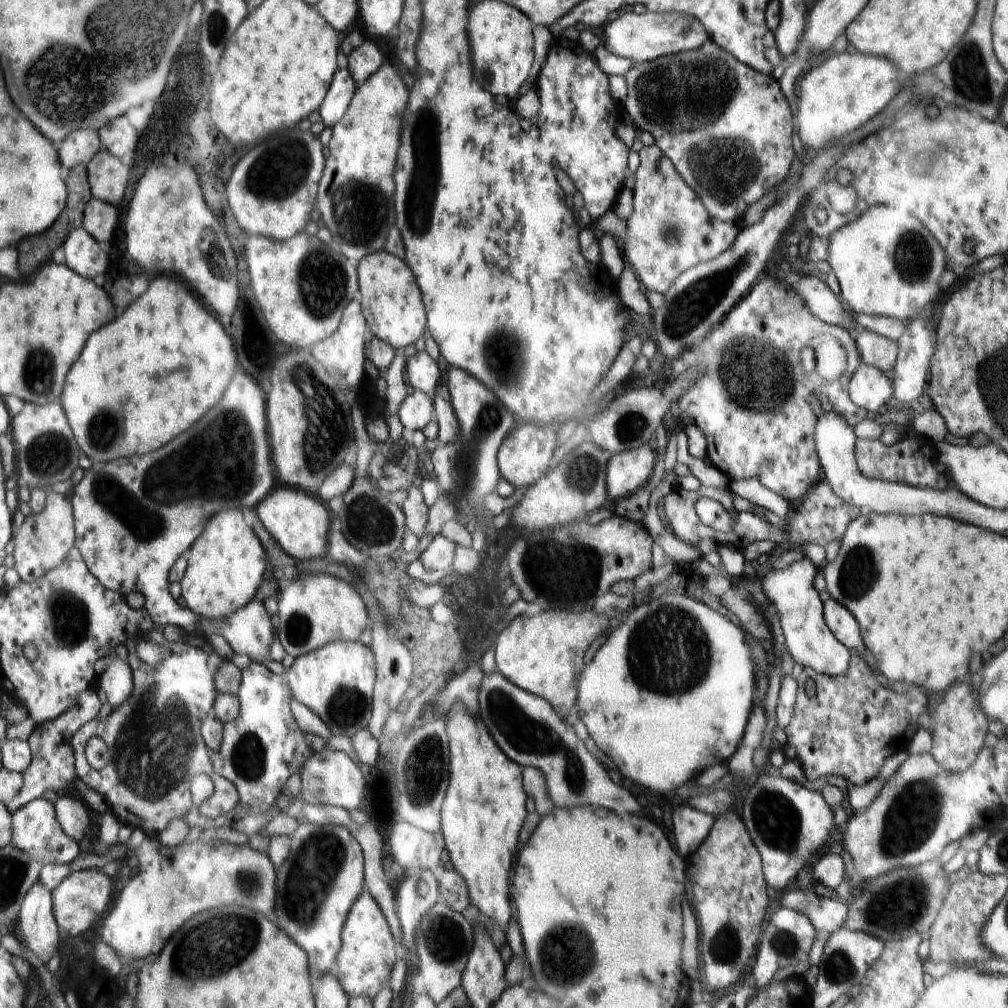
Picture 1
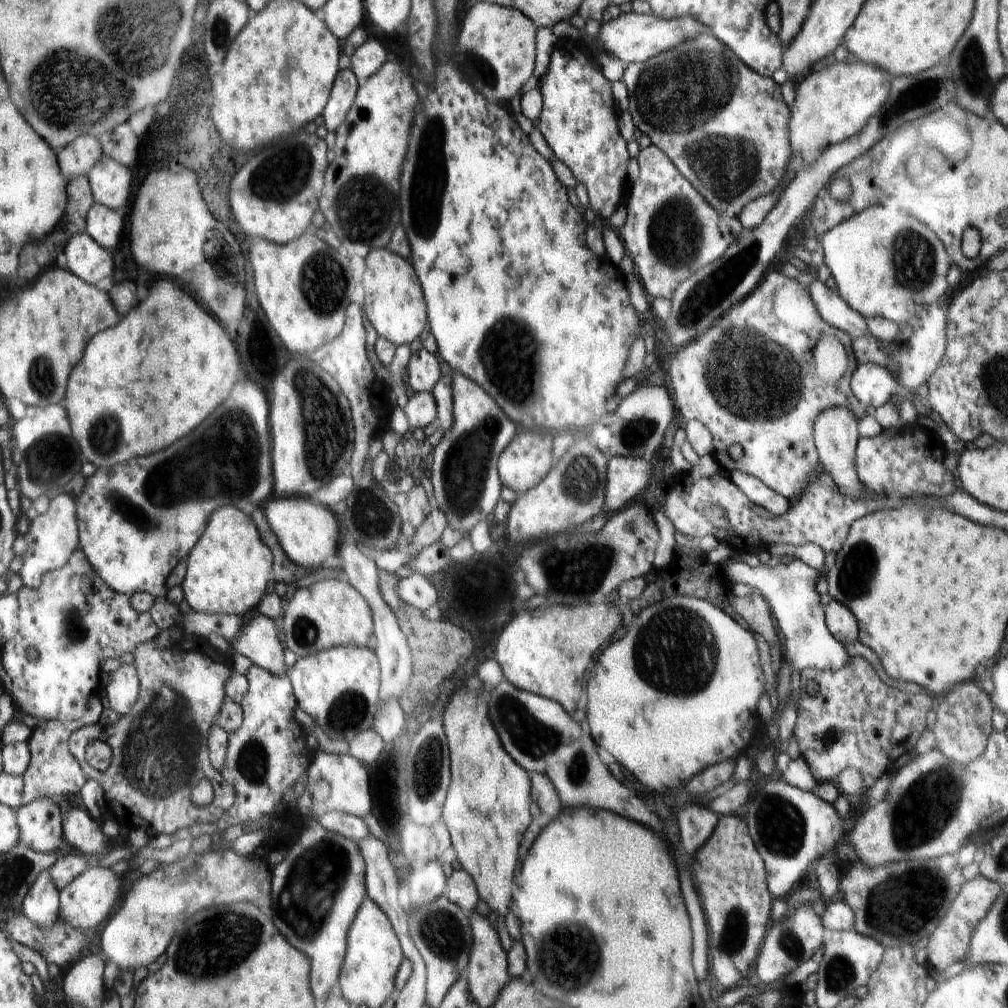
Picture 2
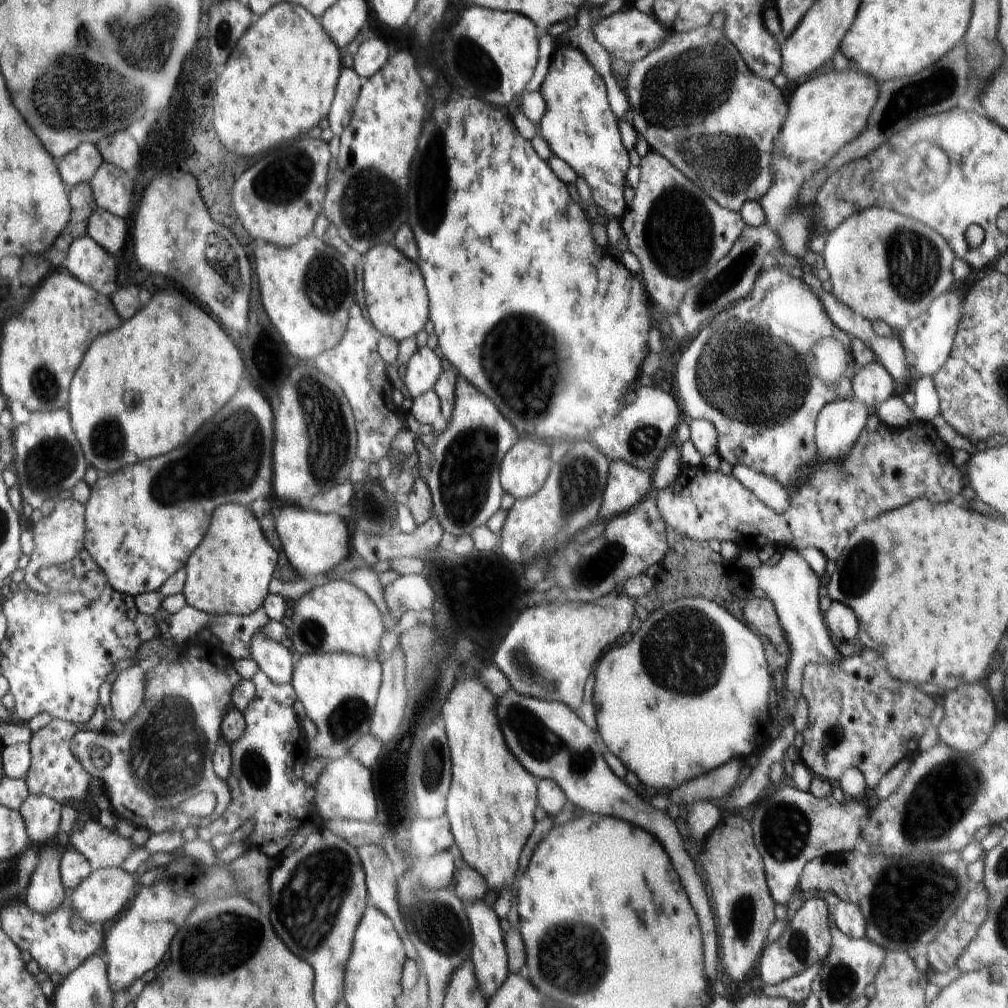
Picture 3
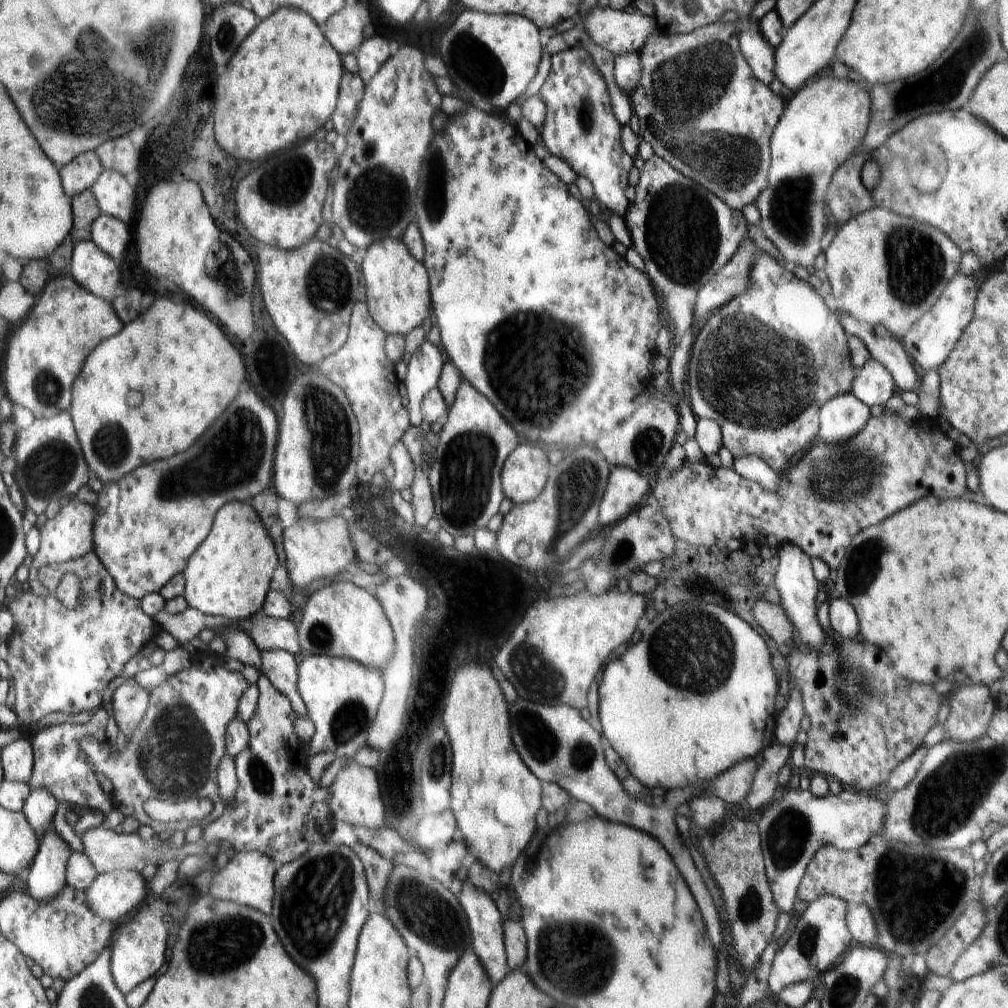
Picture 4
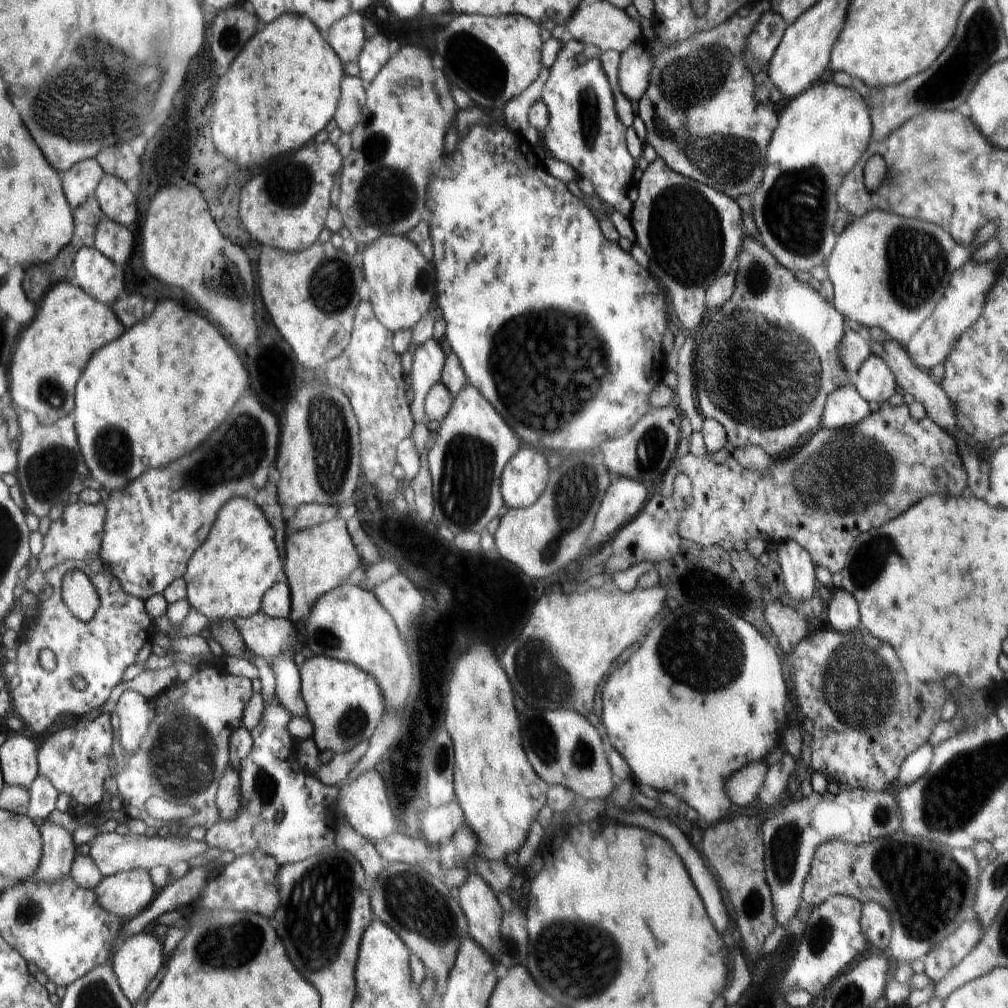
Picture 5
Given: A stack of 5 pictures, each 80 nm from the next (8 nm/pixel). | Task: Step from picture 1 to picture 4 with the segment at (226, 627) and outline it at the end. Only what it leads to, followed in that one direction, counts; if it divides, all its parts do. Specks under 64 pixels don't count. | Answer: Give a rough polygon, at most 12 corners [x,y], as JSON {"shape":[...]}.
{"shape":[[260,650],[262,670],[288,696],[297,718],[306,706],[296,690],[298,658]]}

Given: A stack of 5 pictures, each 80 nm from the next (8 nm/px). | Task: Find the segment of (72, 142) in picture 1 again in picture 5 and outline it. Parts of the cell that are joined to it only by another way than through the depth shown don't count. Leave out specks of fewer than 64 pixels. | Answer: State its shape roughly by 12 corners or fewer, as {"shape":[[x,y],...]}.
{"shape":[[96,159],[76,163],[64,174],[72,209],[95,196],[106,174]]}

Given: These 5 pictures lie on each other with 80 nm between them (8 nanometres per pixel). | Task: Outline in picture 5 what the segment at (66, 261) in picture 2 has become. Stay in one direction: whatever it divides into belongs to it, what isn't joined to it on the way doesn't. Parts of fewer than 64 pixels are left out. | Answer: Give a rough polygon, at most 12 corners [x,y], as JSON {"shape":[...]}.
{"shape":[[95,246],[78,250],[71,274],[84,292],[114,303],[122,272]]}

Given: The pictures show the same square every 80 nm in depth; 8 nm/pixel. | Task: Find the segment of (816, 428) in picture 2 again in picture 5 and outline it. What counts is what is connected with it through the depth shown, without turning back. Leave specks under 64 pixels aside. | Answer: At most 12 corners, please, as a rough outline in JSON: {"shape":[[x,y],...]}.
{"shape":[[852,379],[825,402],[822,427],[858,426],[871,413]]}

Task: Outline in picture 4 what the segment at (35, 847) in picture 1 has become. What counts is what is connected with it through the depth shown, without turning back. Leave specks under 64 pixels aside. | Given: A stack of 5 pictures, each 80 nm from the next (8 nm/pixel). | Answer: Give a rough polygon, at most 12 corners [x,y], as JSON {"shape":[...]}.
{"shape":[[34,788],[24,804],[28,824],[40,828],[52,822],[56,797],[48,788]]}

